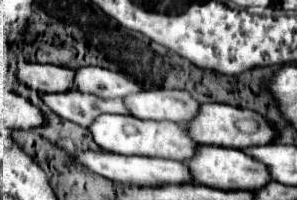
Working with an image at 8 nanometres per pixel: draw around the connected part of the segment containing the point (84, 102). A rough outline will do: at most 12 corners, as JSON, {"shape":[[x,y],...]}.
{"shape":[[42,93],[62,119],[86,129],[102,113],[130,113],[124,99]]}

